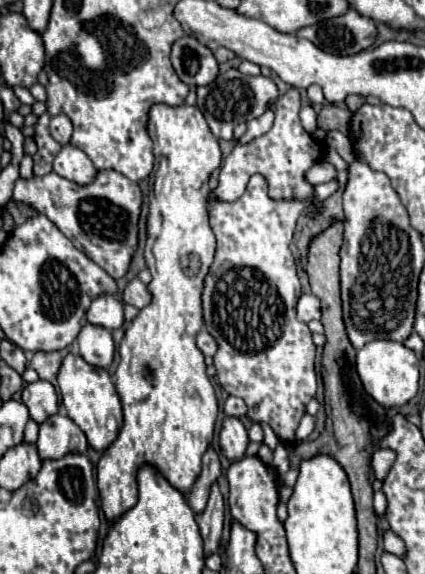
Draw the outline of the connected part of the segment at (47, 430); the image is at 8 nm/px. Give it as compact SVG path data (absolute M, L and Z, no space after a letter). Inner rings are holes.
M53 414L43 424L39 424L37 450L41 460L63 458L71 452L85 452L87 438L69 416Z

